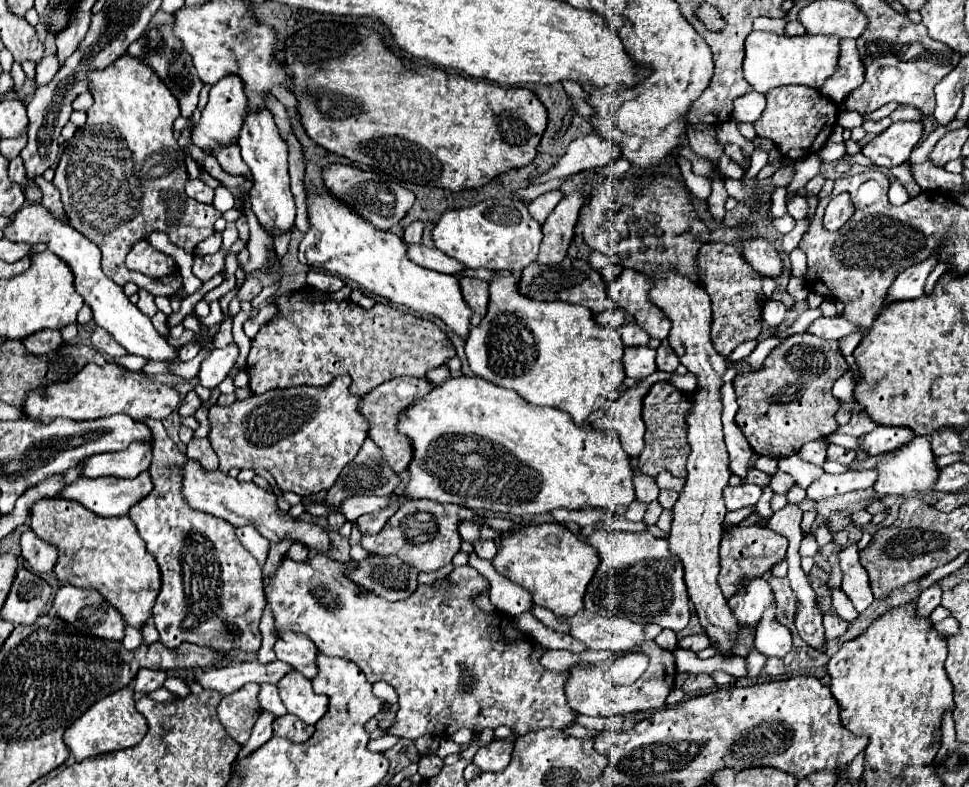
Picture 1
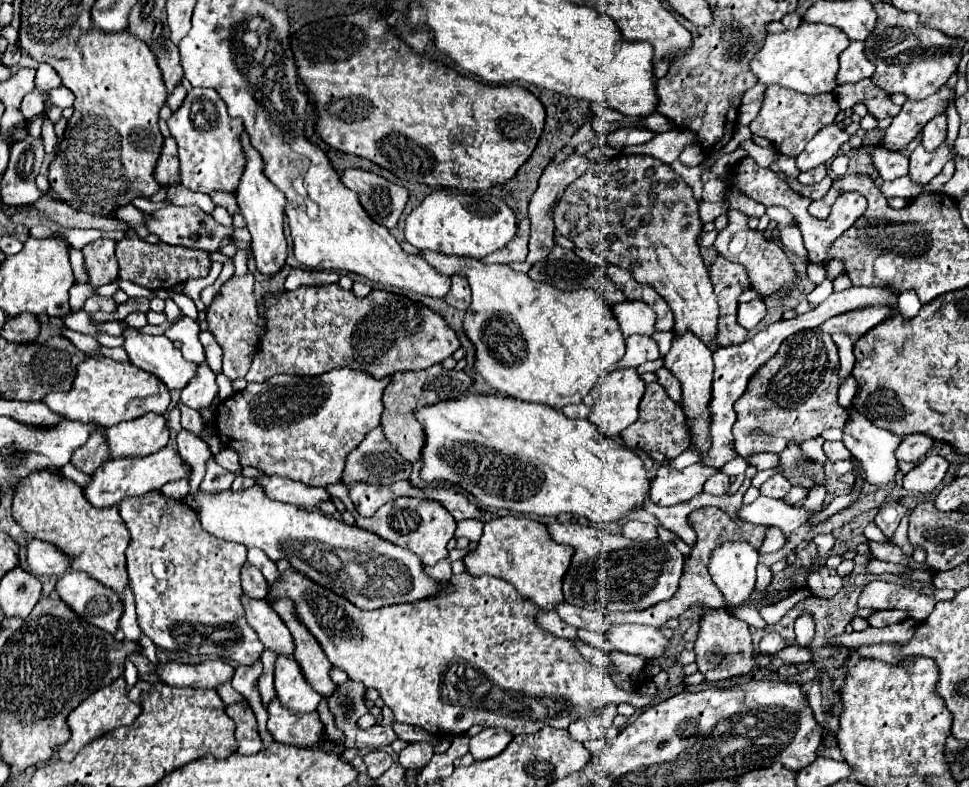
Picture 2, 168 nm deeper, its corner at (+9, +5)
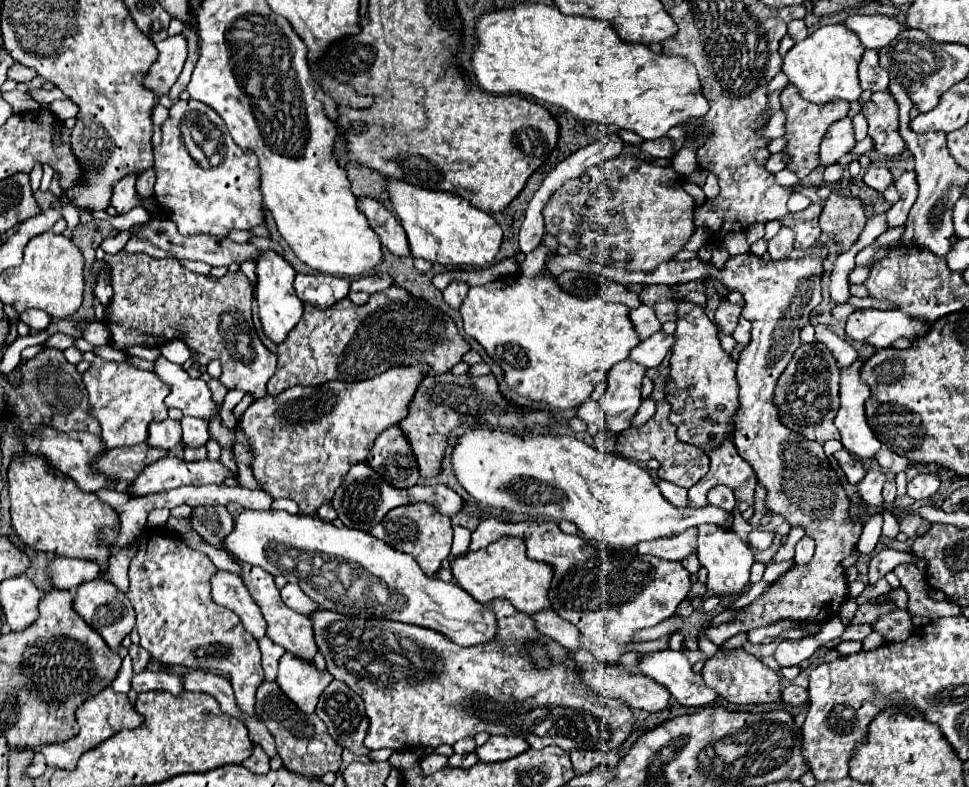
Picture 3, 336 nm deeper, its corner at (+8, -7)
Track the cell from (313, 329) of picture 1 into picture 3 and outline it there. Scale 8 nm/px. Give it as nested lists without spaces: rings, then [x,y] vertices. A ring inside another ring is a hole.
[[[393,284],[383,292],[371,294],[369,302],[363,306],[353,304],[349,298],[325,310],[305,304],[303,318],[291,330],[289,338],[279,346],[277,372],[267,382],[267,394],[275,396],[291,386],[319,386],[329,380],[367,380],[393,366],[413,366],[421,362],[431,366],[431,374],[443,374],[459,364],[463,354],[467,354],[469,350],[469,344],[457,332],[455,322],[447,314],[443,314],[437,306],[431,306],[425,300],[411,296],[405,288]]]

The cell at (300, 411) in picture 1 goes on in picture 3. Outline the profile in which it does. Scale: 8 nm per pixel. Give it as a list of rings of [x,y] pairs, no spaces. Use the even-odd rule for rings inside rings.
[[[417,364],[417,366],[397,366],[389,368],[387,372],[361,380],[361,382],[327,382],[321,386],[293,386],[279,396],[263,396],[255,400],[241,418],[241,430],[247,434],[255,462],[253,462],[253,474],[261,482],[267,494],[273,498],[291,498],[299,504],[301,514],[315,514],[315,510],[331,502],[341,478],[347,474],[347,470],[365,460],[369,456],[369,450],[375,442],[375,438],[389,426],[399,424],[409,414],[409,402],[413,400],[415,390],[427,376],[429,366]]]

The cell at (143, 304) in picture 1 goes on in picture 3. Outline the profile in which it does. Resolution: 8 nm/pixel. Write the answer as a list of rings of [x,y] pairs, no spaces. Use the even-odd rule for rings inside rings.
[[[53,334],[51,338],[47,338],[45,342],[45,348],[59,348],[59,350],[65,350],[69,346],[73,346],[75,338],[71,336],[65,336],[65,334]]]

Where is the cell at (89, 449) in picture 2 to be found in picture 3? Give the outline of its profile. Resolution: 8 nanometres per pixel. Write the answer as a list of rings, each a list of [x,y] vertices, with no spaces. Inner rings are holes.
[[[143,442],[131,448],[115,448],[105,452],[97,460],[97,468],[117,480],[135,480],[145,466],[157,462],[163,456],[167,456],[167,450],[153,448]]]

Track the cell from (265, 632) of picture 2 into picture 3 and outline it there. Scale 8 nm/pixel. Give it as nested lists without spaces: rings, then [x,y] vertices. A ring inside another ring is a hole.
[[[217,570],[217,574],[211,578],[211,596],[217,604],[231,608],[241,618],[245,630],[251,632],[257,640],[265,636],[265,620],[261,618],[259,606],[253,602],[237,574]]]

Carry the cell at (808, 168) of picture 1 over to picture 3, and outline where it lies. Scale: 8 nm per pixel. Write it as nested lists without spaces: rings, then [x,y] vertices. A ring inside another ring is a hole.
[[[841,118],[833,122],[821,142],[821,152],[819,152],[819,162],[823,166],[831,166],[839,162],[855,144],[853,138],[853,124],[851,118]]]

